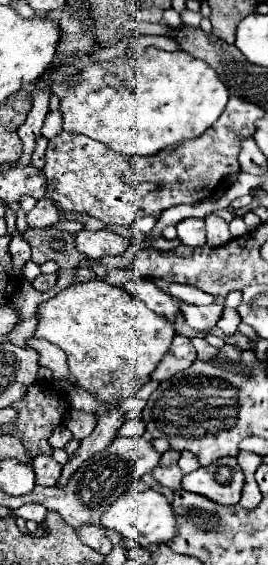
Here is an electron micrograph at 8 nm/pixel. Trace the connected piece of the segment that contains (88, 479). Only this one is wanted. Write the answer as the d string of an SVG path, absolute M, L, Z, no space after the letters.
M115 438L113 444L101 452L97 452L93 458L85 460L77 472L69 478L69 482L63 488L41 488L35 486L27 496L31 496L31 502L43 504L47 510L55 510L61 514L61 518L73 526L101 526L99 516L123 494L127 492L129 484L137 480L139 476L151 472L161 458L161 452L155 450L151 438Z

